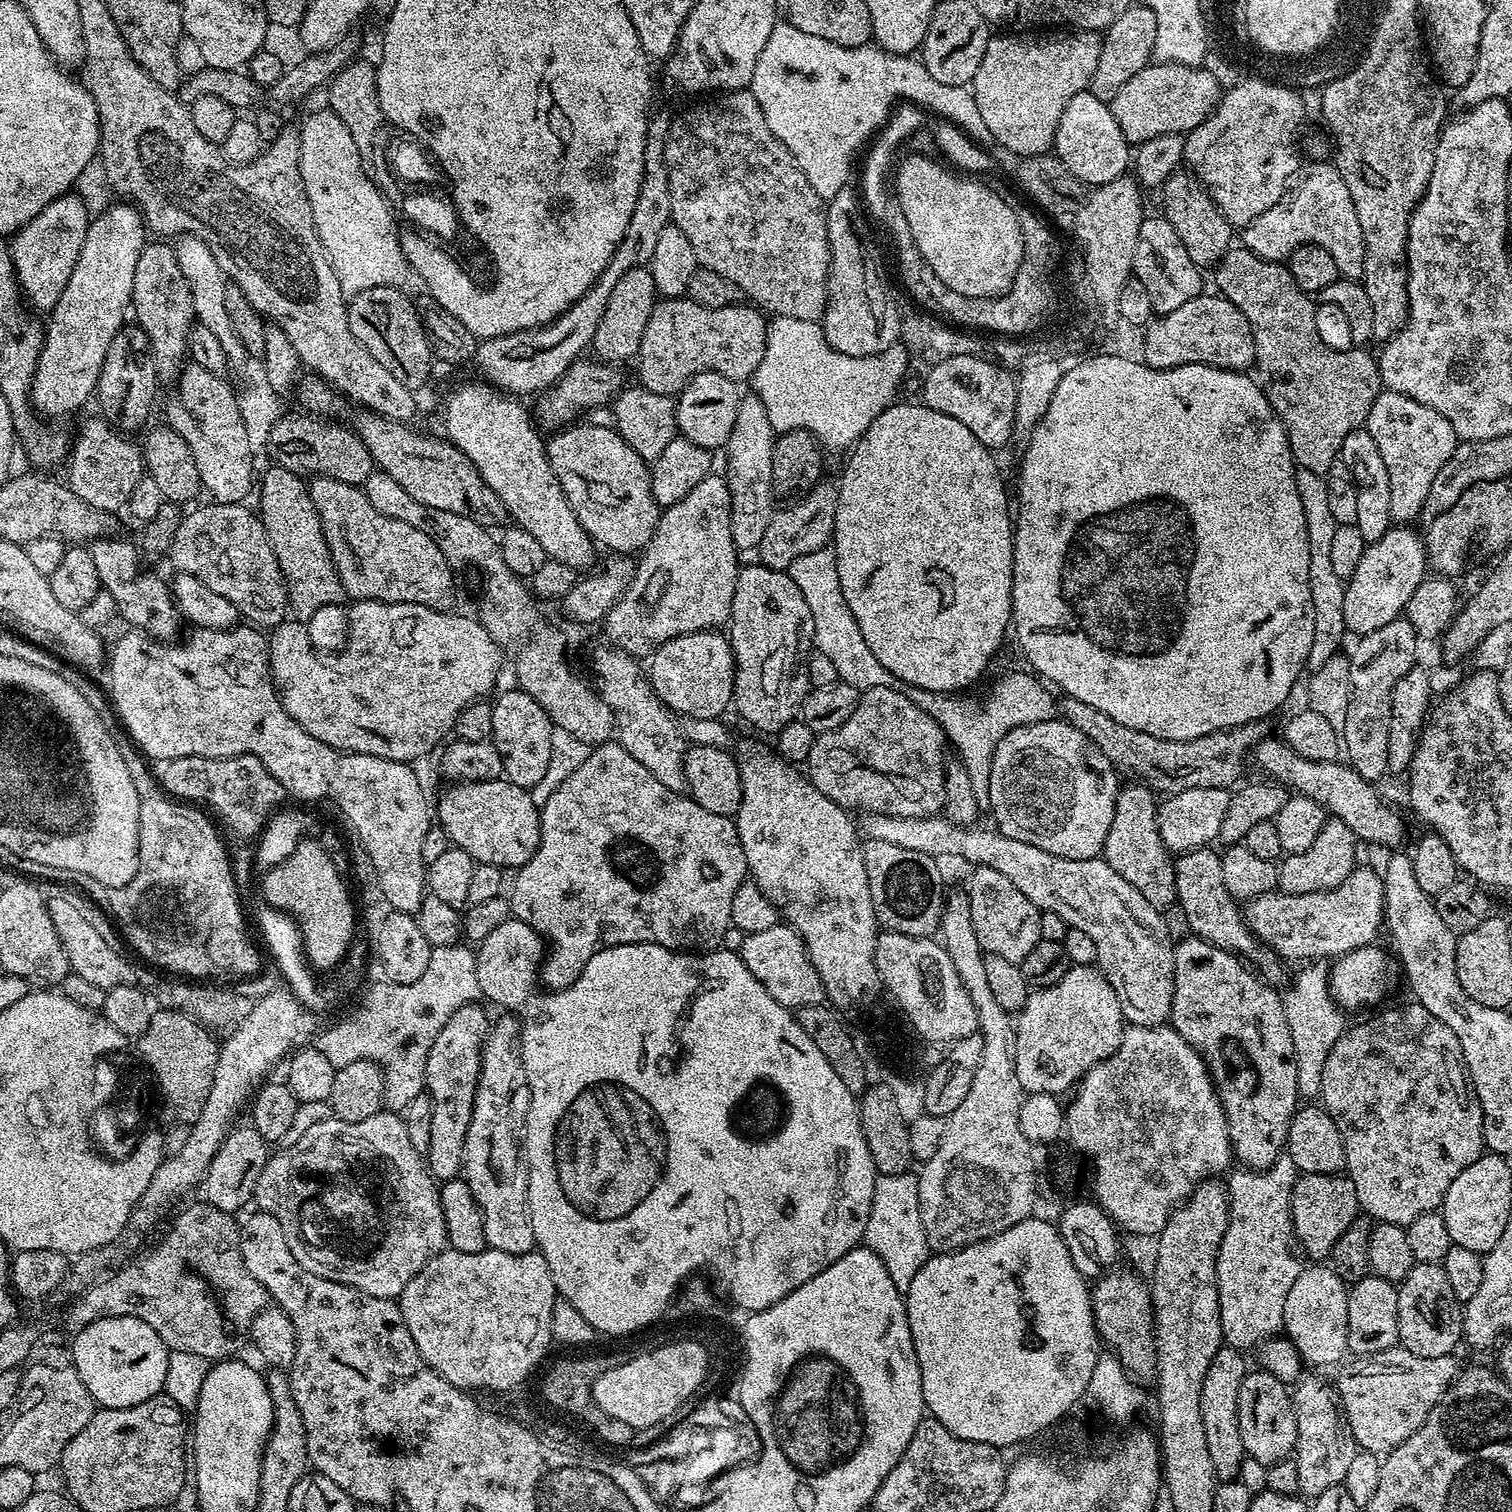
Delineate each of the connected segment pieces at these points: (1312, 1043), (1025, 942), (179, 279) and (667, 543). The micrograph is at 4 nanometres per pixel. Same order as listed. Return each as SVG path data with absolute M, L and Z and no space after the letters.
M1312 962L1287 985L1283 993L1286 1022L1290 1026L1290 1038L1294 1038L1294 1054L1296 1055L1297 1093L1301 1097L1319 1097L1322 1086L1322 1066L1326 1062L1326 1054L1338 1042L1346 1027L1345 1013L1328 991L1329 969L1323 963Z
M980 866L973 872L976 873L969 878L966 891L970 902L970 918L974 922L974 934L978 934L980 947L989 956L1006 958L1019 964L1041 939L1041 911L998 870Z
M145 243L142 254L138 258L138 267L134 270L131 311L134 313L135 323L140 325L140 329L146 334L146 338L150 338L152 352L156 355L157 377L161 381L168 379L171 381L173 378L179 377L185 367L186 357L188 356L188 338L192 334L197 319L194 310L194 298L190 298L190 286L186 282L186 276L182 274L182 268L178 266L176 249L171 243L160 243L164 244Z
M709 474L682 498L660 513L654 534L647 548L639 553L636 573L624 596L604 615L602 627L608 635L607 643L637 658L651 657L670 638L682 634L710 632L727 625L730 606L734 602L734 586L742 567L738 549L730 534L732 507L727 479L723 475Z

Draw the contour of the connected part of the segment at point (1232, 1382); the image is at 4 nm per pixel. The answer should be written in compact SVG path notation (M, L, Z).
M1221 1346L1210 1368L1206 1370L1206 1378L1202 1381L1200 1406L1202 1408L1202 1430L1206 1430L1206 1446L1210 1449L1210 1462L1214 1462L1217 1481L1235 1480L1240 1474L1240 1463L1246 1453L1242 1446L1242 1438L1238 1430L1238 1390L1242 1386L1242 1378L1246 1375L1243 1351L1231 1346Z

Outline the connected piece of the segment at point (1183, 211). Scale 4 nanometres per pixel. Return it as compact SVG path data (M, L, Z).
M1177 170L1162 185L1164 192L1164 208L1162 214L1174 226L1178 238L1182 238L1182 246L1186 246L1186 254L1190 254L1190 262L1197 264L1202 270L1215 269L1220 259L1233 247L1233 225L1218 210L1204 183L1190 170Z

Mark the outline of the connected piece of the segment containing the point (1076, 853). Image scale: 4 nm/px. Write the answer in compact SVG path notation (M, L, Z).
M1063 718L1018 726L998 742L990 770L990 813L996 819L995 827L1002 835L1041 847L1066 859L1094 859L1104 851L1110 822L1114 822L1114 806L1118 791L1118 773L1112 763L1082 734Z

